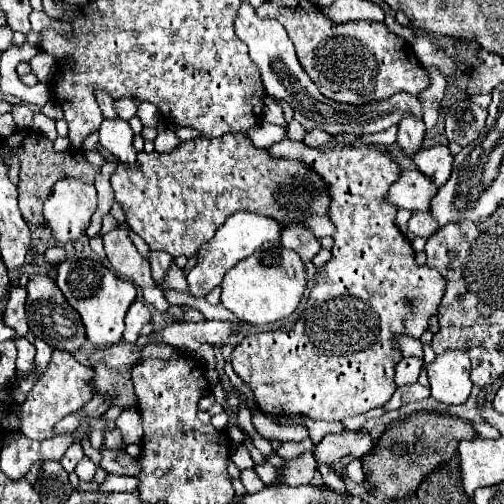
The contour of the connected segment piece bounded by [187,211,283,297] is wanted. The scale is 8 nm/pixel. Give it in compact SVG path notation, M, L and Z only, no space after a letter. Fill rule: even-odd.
M237 211L233 213L227 223L223 223L223 227L215 233L215 237L211 241L207 241L205 245L201 245L197 257L199 263L189 271L187 275L187 285L191 293L199 293L199 297L205 297L209 291L213 291L215 287L221 285L225 273L237 265L241 259L249 257L251 253L255 253L265 241L279 241L281 239L281 231L283 227L267 217L267 215L257 215L253 211Z

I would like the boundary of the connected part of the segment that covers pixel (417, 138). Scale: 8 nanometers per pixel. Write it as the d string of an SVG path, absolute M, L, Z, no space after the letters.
M405 113L403 119L399 121L399 133L397 133L397 144L402 151L409 155L421 149L425 137L425 123L419 117L413 117L411 113Z

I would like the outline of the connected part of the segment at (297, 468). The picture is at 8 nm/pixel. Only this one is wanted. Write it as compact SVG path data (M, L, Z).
M307 451L295 459L289 459L287 461L287 467L281 469L281 475L283 475L283 485L289 485L289 487L297 487L297 485L305 485L311 481L315 473L315 459L313 455Z

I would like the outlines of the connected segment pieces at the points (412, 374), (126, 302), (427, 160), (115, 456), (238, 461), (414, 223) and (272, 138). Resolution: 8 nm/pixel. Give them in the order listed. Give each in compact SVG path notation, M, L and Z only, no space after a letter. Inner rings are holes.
M403 357L401 363L397 363L397 375L395 375L395 383L399 385L407 385L407 383L415 383L419 373L423 367L423 359L417 357Z
M67 259L59 265L57 285L65 299L77 309L85 325L85 335L95 347L119 343L123 339L123 317L135 301L137 289L131 281L115 277L105 265L91 259Z
M431 147L431 149L421 149L415 155L415 163L421 169L421 173L429 175L437 187L445 185L449 175L451 175L451 167L453 167L453 155L449 151L449 147Z
M101 447L101 469L105 469L107 473L115 473L115 475L136 476L141 471L141 467L136 458L129 457L127 453L121 451L109 451L105 447Z
M235 445L231 447L231 461L239 467L239 469L253 469L253 459L247 451L245 445Z
M417 211L417 213L413 213L413 217L409 221L409 231L413 231L419 237L425 237L425 239L429 239L431 235L435 235L439 229L441 229L439 223L429 213Z
M259 121L245 135L249 137L249 141L257 149L267 149L267 147L271 147L273 143L277 143L277 141L281 141L285 137L285 127L279 127L279 125L267 123L267 121Z

